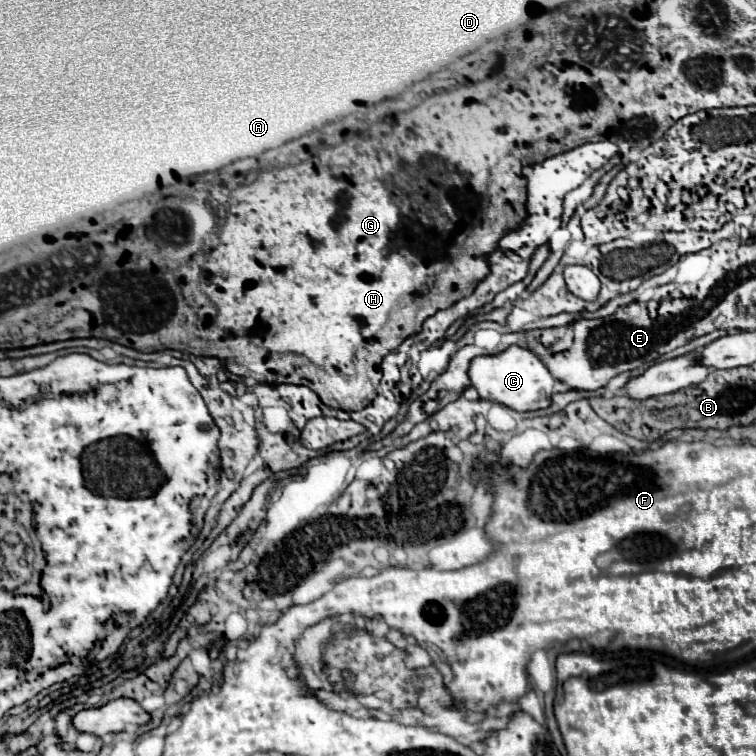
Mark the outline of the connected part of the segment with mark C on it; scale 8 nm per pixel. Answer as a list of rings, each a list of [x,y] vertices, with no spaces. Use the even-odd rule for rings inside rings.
[[[510,346],[494,356],[474,358],[470,364],[470,380],[480,398],[500,402],[518,412],[548,408],[552,404],[552,388],[556,384],[556,378],[550,374],[546,364],[534,356],[534,352],[520,346]]]

